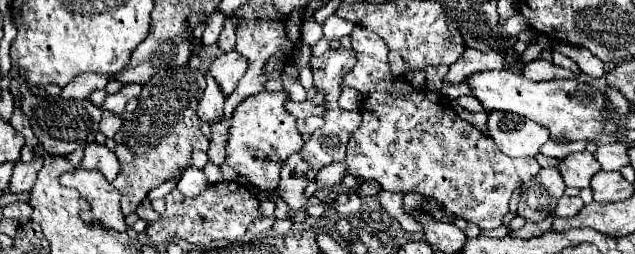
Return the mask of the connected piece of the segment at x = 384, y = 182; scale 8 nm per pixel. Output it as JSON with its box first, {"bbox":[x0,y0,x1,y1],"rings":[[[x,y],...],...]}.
{"bbox":[315,26,539,230],"rings":[[[355,26],[355,30],[351,32],[351,48],[355,50],[357,62],[355,62],[353,70],[347,72],[347,74],[343,76],[343,86],[355,88],[355,90],[359,90],[359,92],[363,94],[363,104],[361,104],[361,116],[363,116],[363,120],[361,120],[361,126],[351,134],[351,142],[347,142],[347,156],[345,156],[345,160],[343,160],[343,162],[333,162],[333,164],[329,164],[329,166],[323,166],[323,168],[319,170],[319,174],[315,176],[315,182],[317,182],[319,186],[323,186],[323,188],[331,188],[331,186],[343,182],[343,176],[345,176],[345,174],[351,174],[351,176],[355,176],[355,178],[359,178],[359,180],[365,180],[365,182],[367,182],[367,180],[369,180],[369,182],[377,182],[383,190],[389,190],[389,192],[401,192],[401,194],[417,192],[417,194],[423,196],[423,198],[435,198],[447,212],[451,212],[451,214],[457,216],[457,218],[463,218],[463,220],[469,220],[469,222],[477,224],[481,230],[491,230],[491,228],[501,226],[501,224],[503,224],[503,216],[509,212],[509,198],[511,198],[513,190],[515,190],[521,182],[525,182],[527,178],[531,178],[533,174],[539,172],[537,160],[535,160],[535,158],[509,158],[509,156],[505,156],[505,154],[495,146],[495,142],[491,142],[491,138],[483,136],[483,134],[481,134],[477,128],[473,128],[469,122],[461,120],[449,104],[441,104],[441,102],[435,104],[435,90],[429,90],[429,88],[413,88],[405,78],[393,76],[393,72],[391,72],[391,68],[389,68],[389,60],[387,60],[387,52],[389,52],[389,50],[387,50],[387,44],[385,44],[375,32],[371,32],[371,30],[363,28],[363,26]]]}

